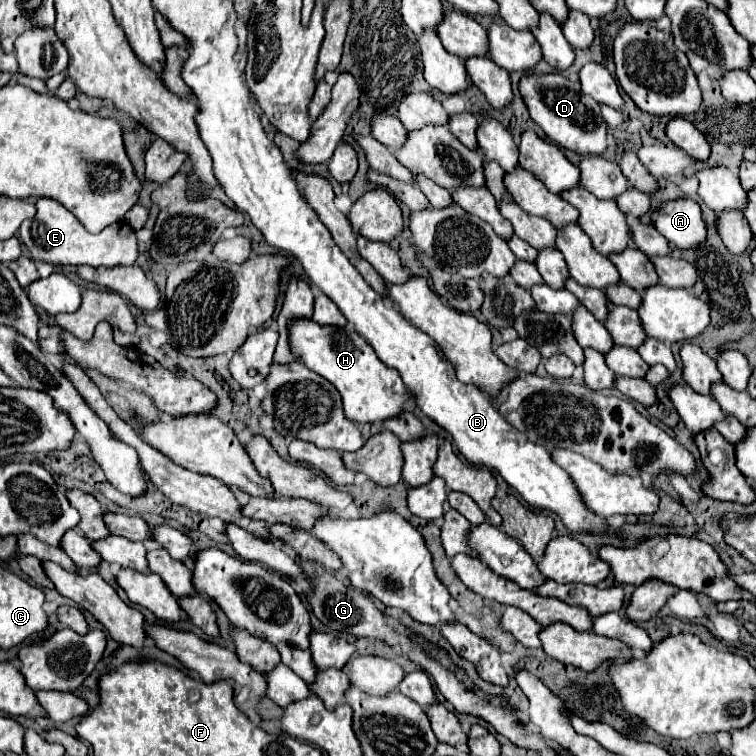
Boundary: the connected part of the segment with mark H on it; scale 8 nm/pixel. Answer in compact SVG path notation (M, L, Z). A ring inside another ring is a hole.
M298 317L288 325L290 337L290 351L302 361L310 371L330 379L332 385L338 389L344 405L344 415L354 423L374 423L384 421L390 417L400 415L408 405L414 407L412 399L408 397L400 373L396 369L386 367L374 349L362 339L358 333L350 331L348 327L332 327L332 325L318 325L312 319Z

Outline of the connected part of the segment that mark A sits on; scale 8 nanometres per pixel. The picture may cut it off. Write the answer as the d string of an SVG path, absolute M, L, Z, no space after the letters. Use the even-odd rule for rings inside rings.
M676 199L676 201L668 201L660 211L652 213L652 223L656 225L656 229L668 239L668 243L672 243L678 249L694 249L698 247L702 241L706 241L708 231L706 231L706 221L702 217L700 205L692 199Z

